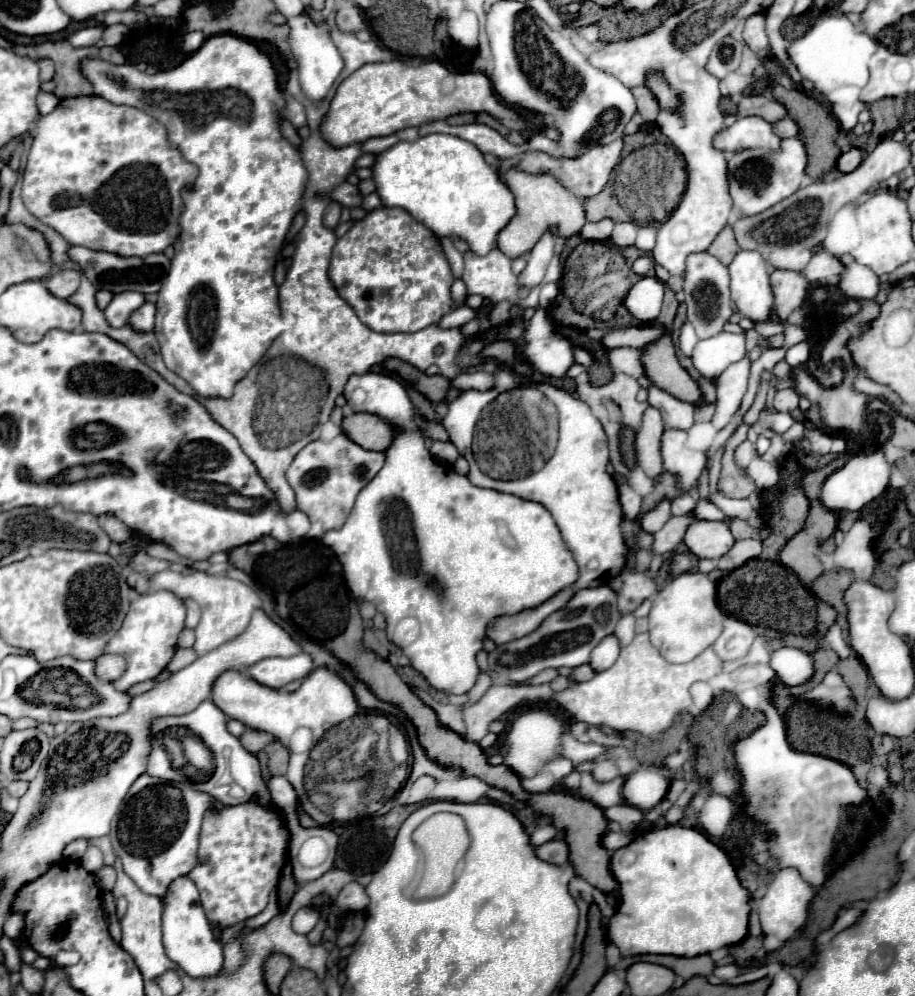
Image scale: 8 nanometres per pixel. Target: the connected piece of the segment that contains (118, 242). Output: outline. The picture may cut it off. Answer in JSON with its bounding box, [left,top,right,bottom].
[23,94,195,256]

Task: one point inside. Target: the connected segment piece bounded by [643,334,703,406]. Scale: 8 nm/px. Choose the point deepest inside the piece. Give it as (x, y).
(661, 364)

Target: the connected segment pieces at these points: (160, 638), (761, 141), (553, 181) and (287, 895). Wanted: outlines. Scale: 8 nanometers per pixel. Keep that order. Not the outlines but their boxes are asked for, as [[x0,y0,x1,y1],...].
[[103,590,187,692],[715,116,781,152],[497,168,585,258],[279,864,297,912]]

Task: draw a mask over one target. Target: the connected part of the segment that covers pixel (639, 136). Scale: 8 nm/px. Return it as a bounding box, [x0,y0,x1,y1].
[625,124,669,150]

